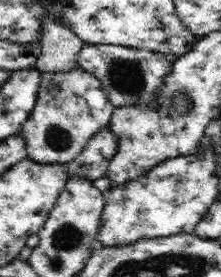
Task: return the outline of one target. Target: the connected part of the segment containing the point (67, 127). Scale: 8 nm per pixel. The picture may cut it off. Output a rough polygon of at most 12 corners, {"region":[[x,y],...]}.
{"region":[[40,71],[21,130],[28,157],[71,162],[109,125],[101,81]]}

